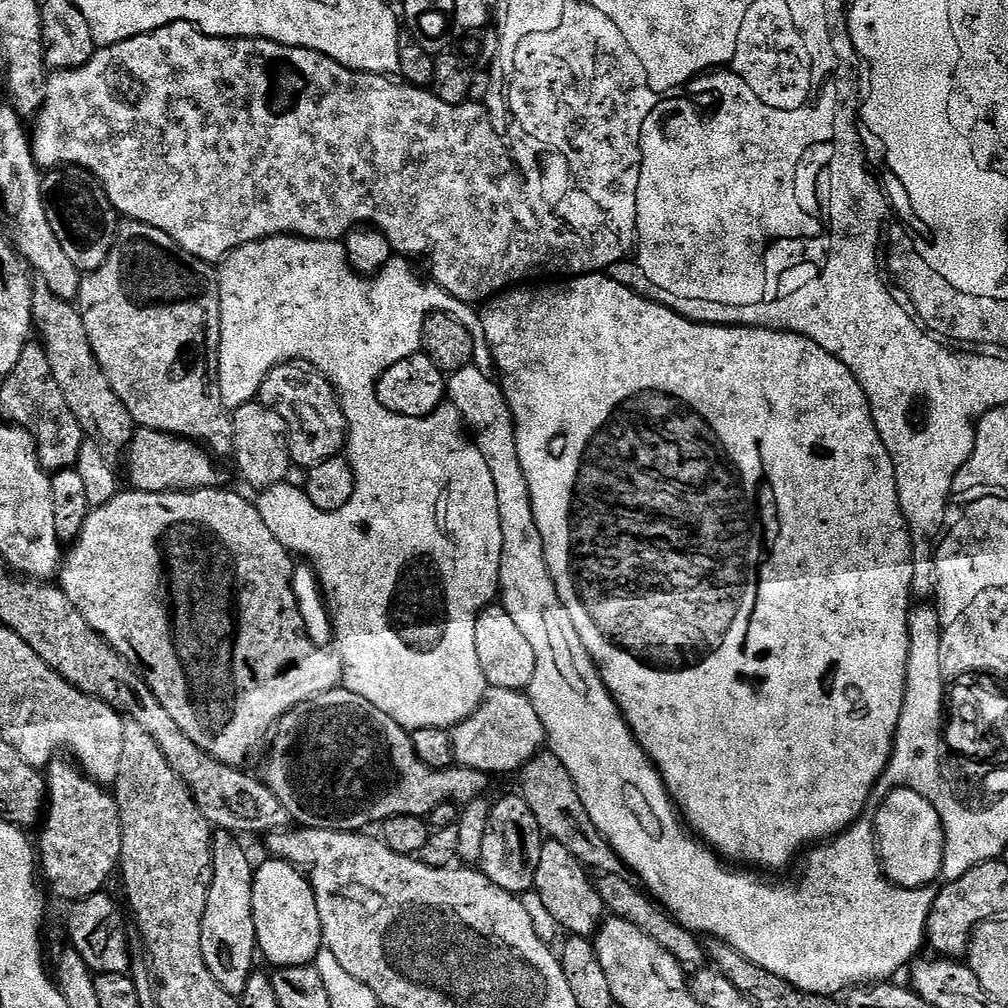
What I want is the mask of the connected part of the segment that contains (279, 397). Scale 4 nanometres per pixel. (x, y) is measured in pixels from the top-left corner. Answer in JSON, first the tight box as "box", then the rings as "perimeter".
{"box":[259,362,348,470],"perimeter":[[[289,362],[279,364],[266,378],[260,387],[259,403],[274,410],[286,422],[288,427],[288,453],[292,455],[293,465],[298,469],[307,470],[318,466],[318,462],[326,462],[330,458],[341,455],[345,451],[348,438],[348,423],[340,405],[340,399],[332,388],[332,383],[320,373],[318,369],[309,364]]]}

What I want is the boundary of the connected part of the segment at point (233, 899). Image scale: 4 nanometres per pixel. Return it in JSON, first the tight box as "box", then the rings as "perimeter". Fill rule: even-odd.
{"box":[202,834,258,998],"perimeter":[[[220,834],[212,841],[212,884],[208,887],[206,914],[202,918],[202,954],[210,974],[214,974],[222,990],[238,998],[246,990],[246,982],[253,974],[252,959],[257,958],[258,949],[251,902],[254,864],[248,861],[247,850],[236,840],[239,839],[235,835]]]}

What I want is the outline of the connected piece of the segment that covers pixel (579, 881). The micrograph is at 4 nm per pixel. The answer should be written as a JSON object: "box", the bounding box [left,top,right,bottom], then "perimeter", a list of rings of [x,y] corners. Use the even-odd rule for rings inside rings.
{"box":[534,838,606,938],"perimeter":[[[548,838],[544,841],[542,858],[538,858],[538,874],[534,891],[541,896],[543,905],[550,910],[550,915],[558,928],[568,936],[592,938],[599,932],[606,916],[606,906],[594,887],[593,877],[589,869],[556,840]]]}

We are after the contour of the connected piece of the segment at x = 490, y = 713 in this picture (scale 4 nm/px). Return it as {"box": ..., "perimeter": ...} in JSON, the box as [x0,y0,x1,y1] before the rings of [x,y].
{"box":[451,688,546,774],"perimeter":[[[489,688],[478,710],[451,729],[451,734],[456,764],[489,774],[519,773],[542,752],[546,744],[542,718],[538,718],[528,695],[501,688]]]}

